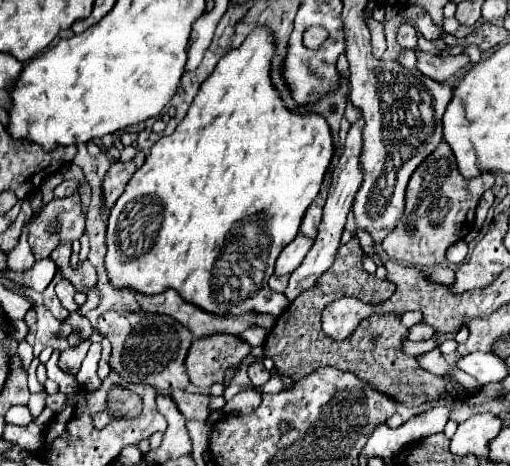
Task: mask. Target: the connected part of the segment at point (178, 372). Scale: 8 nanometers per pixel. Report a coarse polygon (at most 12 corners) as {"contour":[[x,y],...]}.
{"contour":[[105,312],[109,366],[157,390],[189,386],[193,336],[171,316]]}

